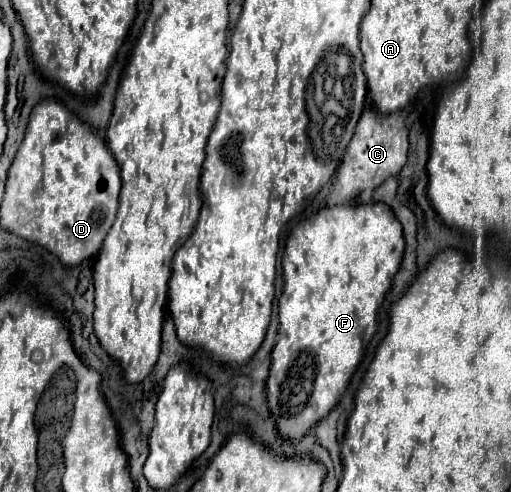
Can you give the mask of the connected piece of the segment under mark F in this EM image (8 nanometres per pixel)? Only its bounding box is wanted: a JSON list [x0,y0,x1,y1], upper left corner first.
[268,204,406,442]

